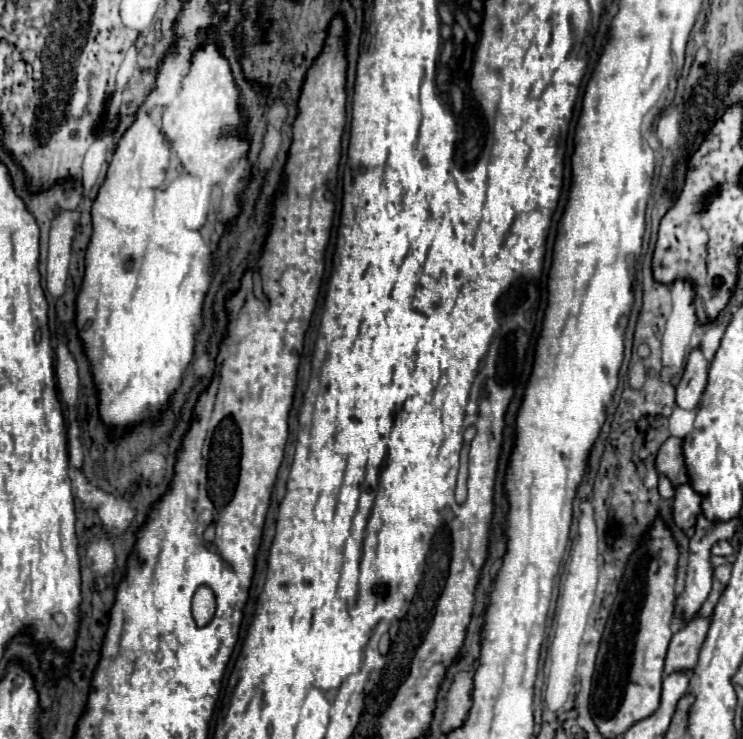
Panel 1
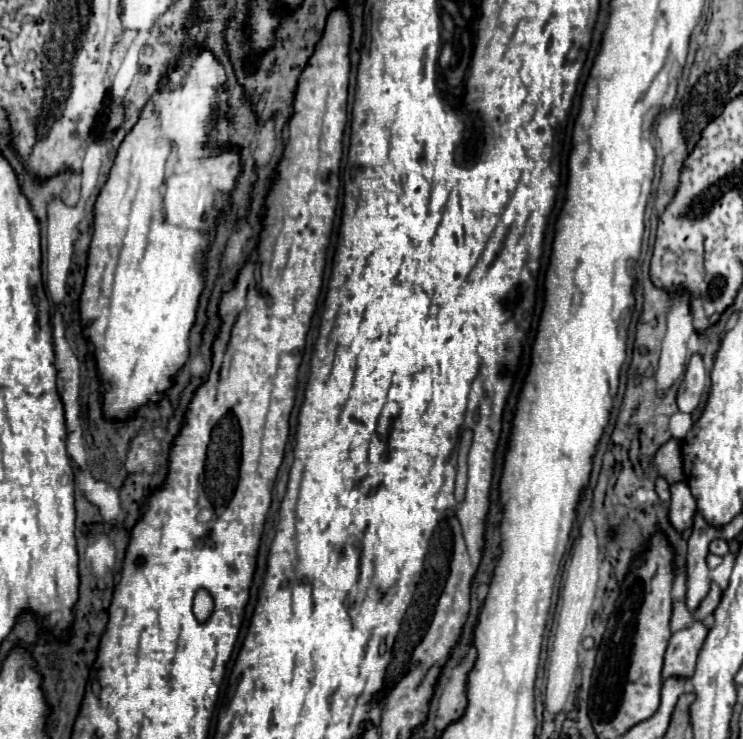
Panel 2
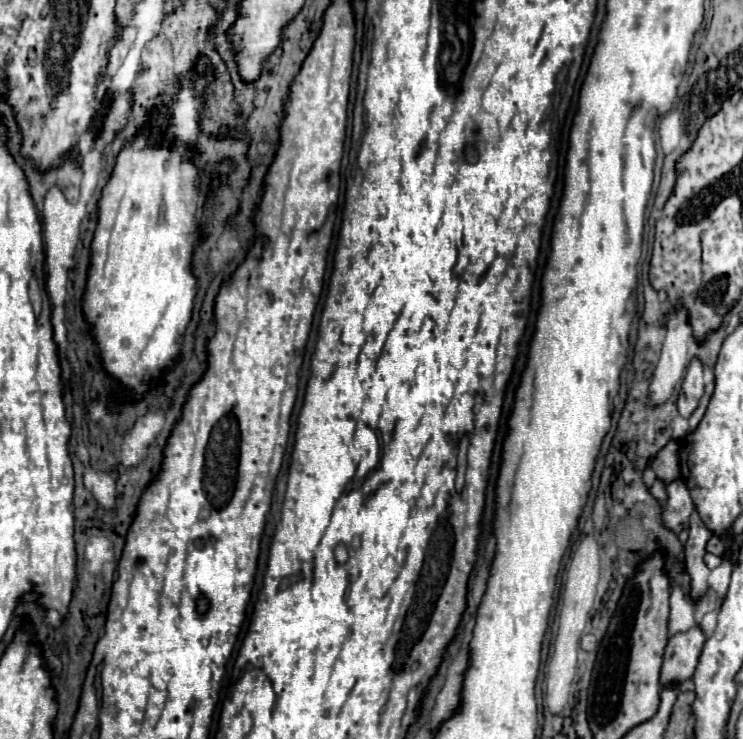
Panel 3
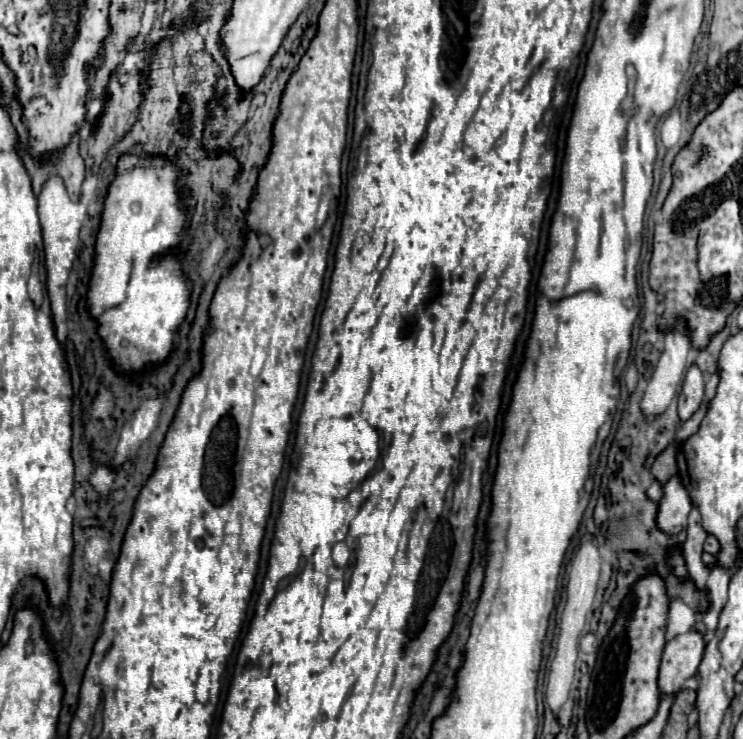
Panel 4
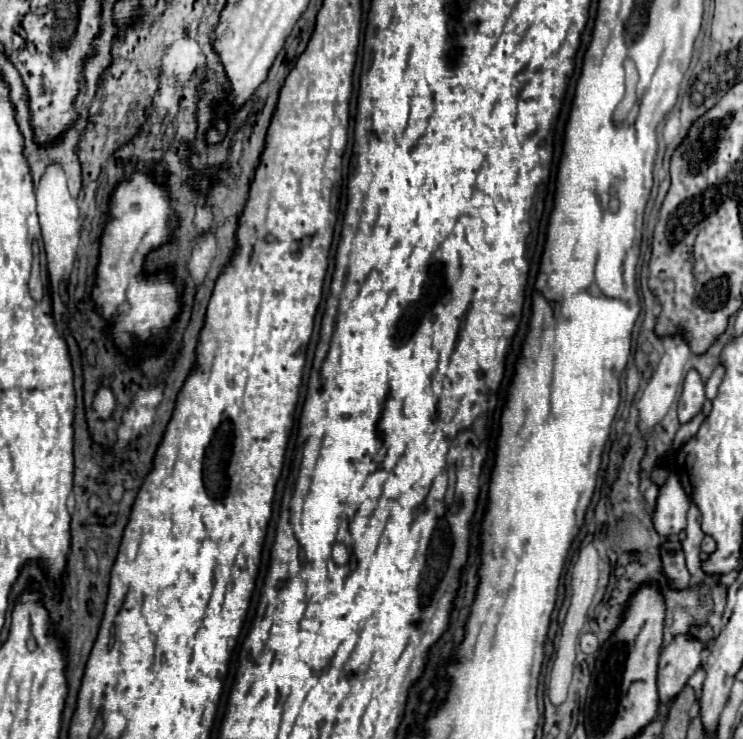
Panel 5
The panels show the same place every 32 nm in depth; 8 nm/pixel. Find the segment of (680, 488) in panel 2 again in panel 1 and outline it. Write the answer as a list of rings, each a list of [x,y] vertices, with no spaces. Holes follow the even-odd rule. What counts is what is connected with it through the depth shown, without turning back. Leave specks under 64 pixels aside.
[[[680,484],[674,486],[674,506],[672,506],[672,520],[680,530],[688,530],[694,526],[696,516],[702,512],[700,504],[702,504],[702,496],[696,494],[690,484]]]

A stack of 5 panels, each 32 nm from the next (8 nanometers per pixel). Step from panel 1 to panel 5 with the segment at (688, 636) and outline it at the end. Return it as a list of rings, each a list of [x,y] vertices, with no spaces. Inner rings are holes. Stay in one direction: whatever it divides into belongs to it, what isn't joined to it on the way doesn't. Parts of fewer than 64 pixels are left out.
[[[680,634],[664,648],[658,662],[658,696],[662,704],[670,704],[680,690],[686,686],[686,680],[700,664],[702,644]]]

